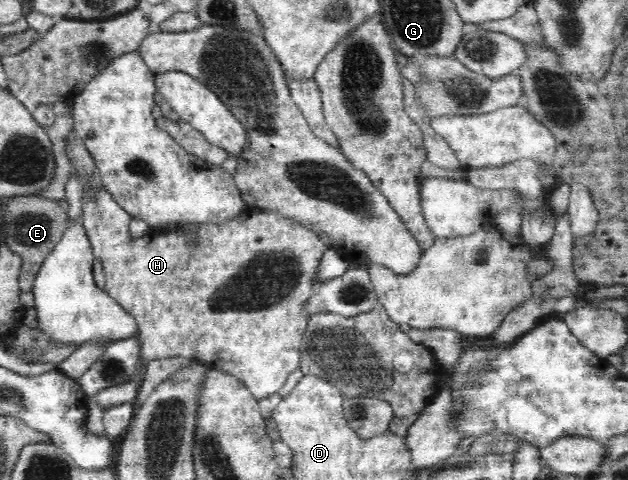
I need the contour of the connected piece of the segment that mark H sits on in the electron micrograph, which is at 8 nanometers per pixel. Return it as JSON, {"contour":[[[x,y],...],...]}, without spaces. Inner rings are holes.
{"contour":[[[94,170],[94,180],[88,182],[88,188],[82,200],[82,223],[86,229],[88,240],[93,248],[95,259],[100,261],[105,272],[105,286],[103,289],[120,306],[133,317],[139,328],[138,337],[140,339],[141,351],[137,363],[139,372],[146,366],[150,360],[164,360],[164,358],[173,358],[174,356],[183,356],[191,361],[199,361],[200,364],[207,364],[209,369],[223,370],[235,376],[252,393],[257,400],[277,393],[286,382],[286,378],[300,368],[300,344],[302,344],[304,332],[308,324],[308,313],[306,313],[306,302],[312,298],[313,288],[315,286],[316,269],[320,265],[320,260],[324,252],[328,250],[328,245],[319,237],[319,235],[299,224],[296,224],[289,218],[284,218],[275,212],[266,212],[260,210],[254,204],[248,206],[239,219],[230,220],[224,224],[212,223],[192,223],[191,230],[195,232],[195,241],[188,245],[188,235],[184,229],[178,229],[174,232],[156,231],[154,227],[148,227],[142,238],[132,237],[128,224],[131,216],[114,200],[114,197],[104,190],[100,176],[97,170]]]}

